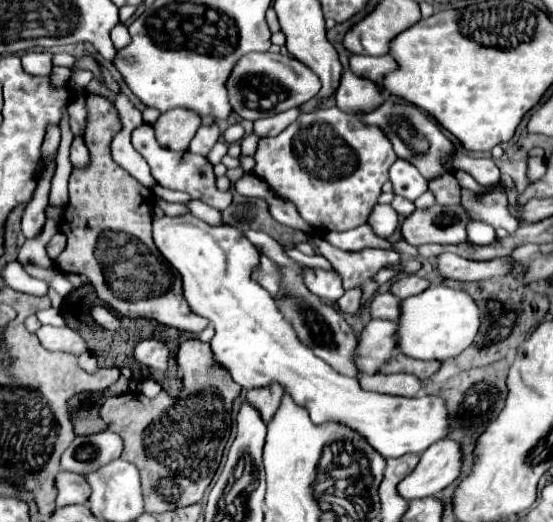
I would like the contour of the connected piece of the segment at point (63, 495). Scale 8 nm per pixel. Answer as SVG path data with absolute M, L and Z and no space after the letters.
M60 472L56 478L58 498L56 506L68 506L68 504L86 504L90 498L90 484L82 474L74 472Z

